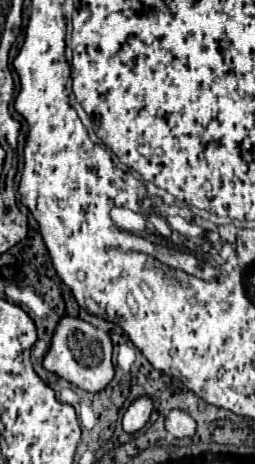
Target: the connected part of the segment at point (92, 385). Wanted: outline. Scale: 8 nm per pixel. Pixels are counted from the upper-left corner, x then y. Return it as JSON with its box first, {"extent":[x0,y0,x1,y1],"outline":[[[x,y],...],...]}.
{"extent":[42,316,114,392],"outline":[[[64,316],[58,320],[56,330],[52,334],[48,352],[42,360],[42,366],[48,372],[58,374],[60,378],[76,384],[78,388],[86,392],[100,392],[110,384],[114,378],[114,366],[112,366],[112,340],[108,332],[92,326],[90,322],[74,316]]]}

